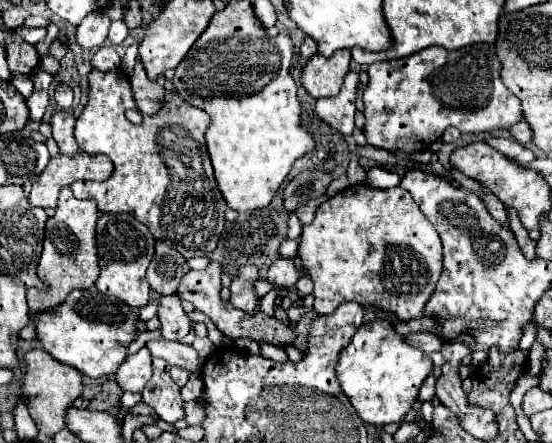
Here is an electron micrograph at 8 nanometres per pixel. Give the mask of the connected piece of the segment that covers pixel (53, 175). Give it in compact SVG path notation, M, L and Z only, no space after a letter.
M78 152L76 156L54 156L38 182L32 186L28 196L32 206L40 208L56 208L58 194L64 186L70 186L76 180L94 180L104 182L110 178L114 164L106 156L88 156L86 152Z

